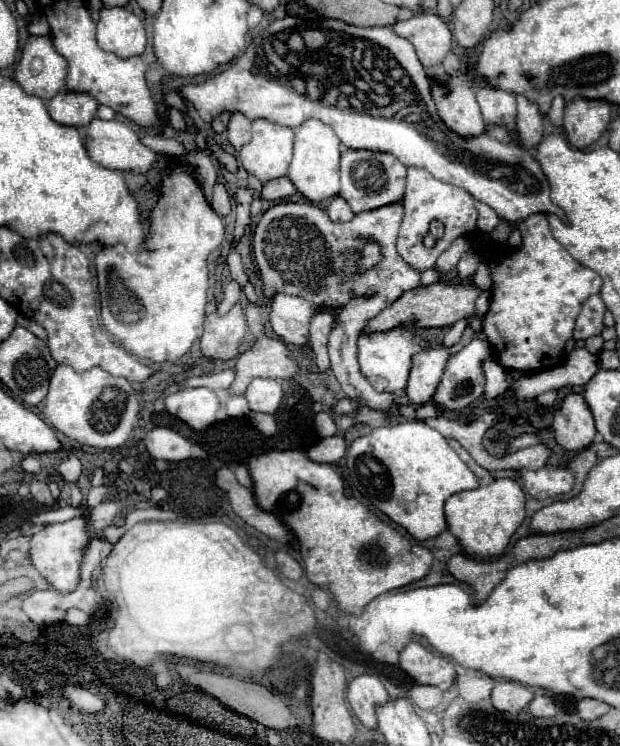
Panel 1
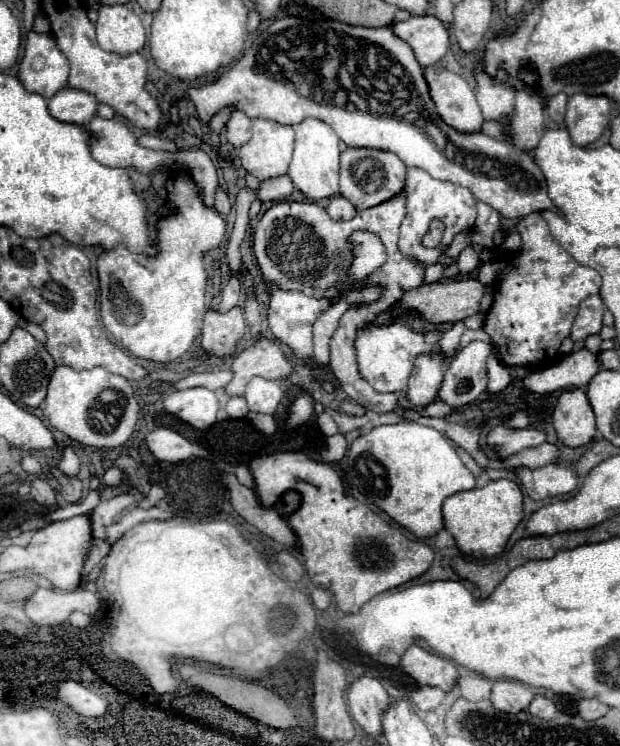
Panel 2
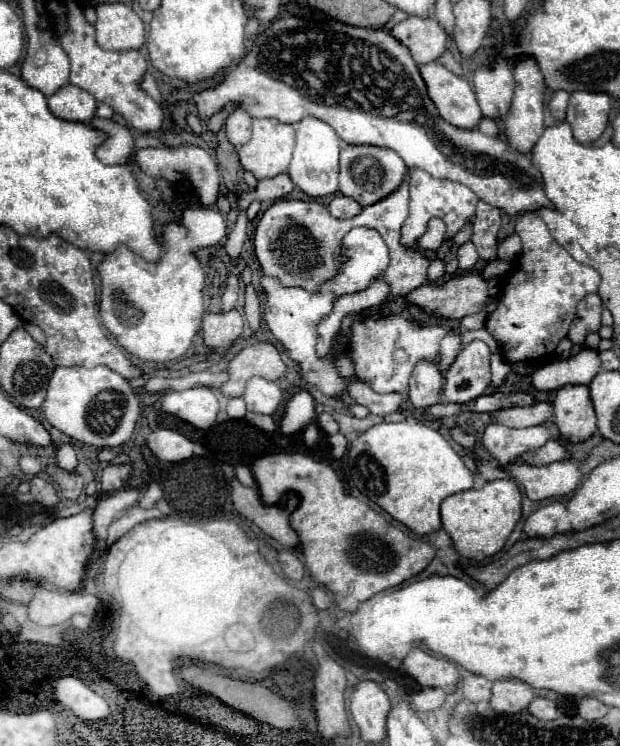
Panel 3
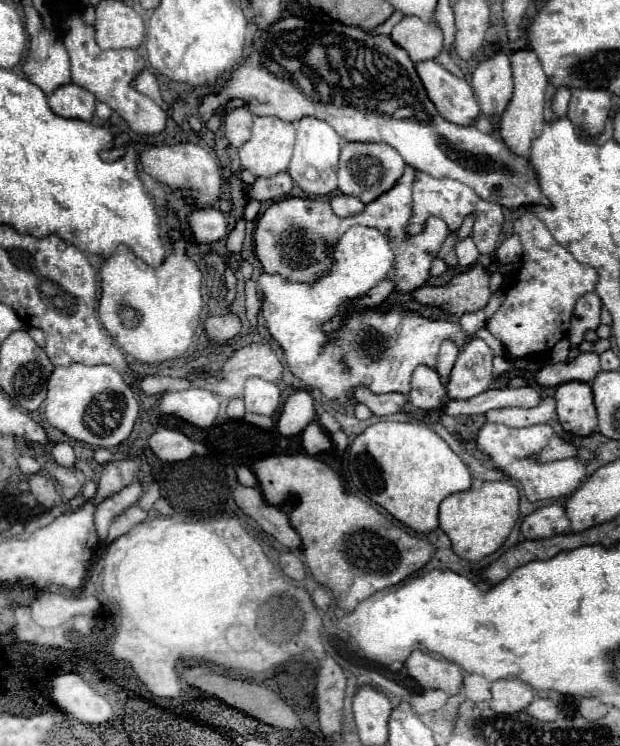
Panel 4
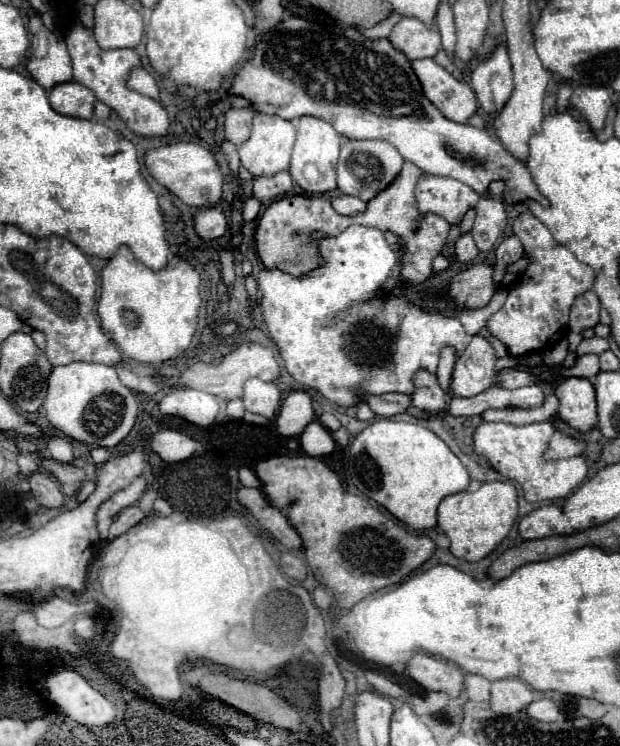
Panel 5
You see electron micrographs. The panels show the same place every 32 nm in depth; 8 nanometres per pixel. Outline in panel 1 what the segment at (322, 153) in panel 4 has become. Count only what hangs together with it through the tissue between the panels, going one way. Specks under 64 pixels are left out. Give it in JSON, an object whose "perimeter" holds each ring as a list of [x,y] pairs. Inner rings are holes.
{"perimeter":[[[306,120],[294,130],[294,158],[288,168],[288,178],[296,190],[310,202],[318,204],[322,200],[338,196],[340,190],[340,140],[320,120]]]}

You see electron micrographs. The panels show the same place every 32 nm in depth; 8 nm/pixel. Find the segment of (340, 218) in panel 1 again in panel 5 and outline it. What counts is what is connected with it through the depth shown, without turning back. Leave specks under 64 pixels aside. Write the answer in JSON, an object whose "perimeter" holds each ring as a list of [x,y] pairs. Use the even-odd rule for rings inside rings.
{"perimeter":[[[338,196],[332,200],[332,208],[342,216],[356,216],[356,214],[364,212],[366,202],[356,196]]]}

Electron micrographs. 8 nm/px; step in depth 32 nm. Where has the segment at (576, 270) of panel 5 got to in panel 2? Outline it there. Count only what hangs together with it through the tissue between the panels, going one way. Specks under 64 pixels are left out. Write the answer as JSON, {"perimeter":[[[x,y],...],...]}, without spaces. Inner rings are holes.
{"perimeter":[[[536,212],[518,220],[518,232],[522,236],[520,252],[506,256],[506,266],[496,274],[496,290],[492,308],[486,314],[484,330],[492,340],[494,352],[506,366],[550,366],[556,364],[560,354],[560,344],[570,336],[578,306],[584,298],[598,294],[602,278],[596,270],[578,264],[550,234],[546,220]]]}

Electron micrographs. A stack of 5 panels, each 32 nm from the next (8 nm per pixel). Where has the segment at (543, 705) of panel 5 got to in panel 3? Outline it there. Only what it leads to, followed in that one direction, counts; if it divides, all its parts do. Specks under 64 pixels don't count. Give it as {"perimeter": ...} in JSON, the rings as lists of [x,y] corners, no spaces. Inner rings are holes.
{"perimeter":[[[536,698],[528,706],[528,712],[540,720],[554,720],[556,718],[556,704],[548,698]]]}

